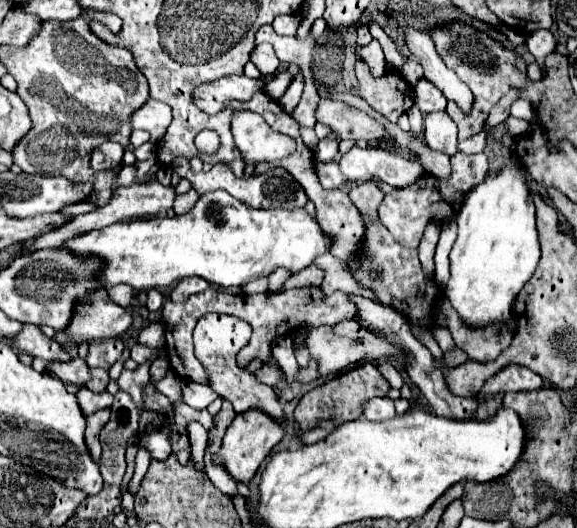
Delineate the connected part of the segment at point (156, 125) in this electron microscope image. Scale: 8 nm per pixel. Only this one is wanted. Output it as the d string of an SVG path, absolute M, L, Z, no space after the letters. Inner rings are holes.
M149 99L133 115L133 129L145 129L151 133L151 143L159 143L171 123L171 107L163 101Z

